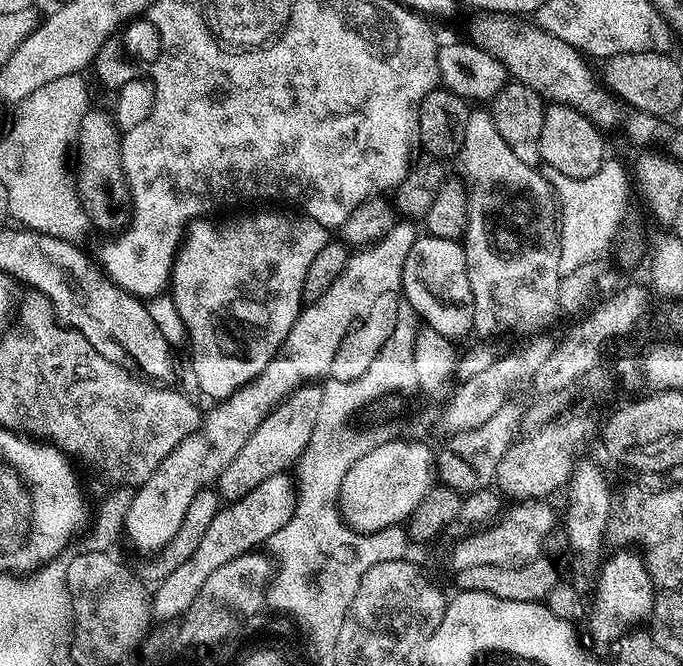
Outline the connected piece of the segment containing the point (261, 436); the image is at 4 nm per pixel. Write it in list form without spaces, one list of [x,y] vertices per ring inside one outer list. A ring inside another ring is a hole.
[[[319,383],[304,384],[301,388],[293,390],[261,422],[258,430],[250,434],[250,442],[246,442],[246,446],[238,450],[238,458],[234,458],[230,466],[226,466],[218,481],[221,497],[228,502],[241,499],[268,478],[287,473],[306,450],[310,442],[310,434],[314,434],[314,426],[318,426],[318,414],[321,411],[322,387]]]

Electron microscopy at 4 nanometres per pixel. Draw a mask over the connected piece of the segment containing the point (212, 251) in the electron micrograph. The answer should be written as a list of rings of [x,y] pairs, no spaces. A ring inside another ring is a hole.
[[[256,212],[220,225],[201,218],[187,229],[172,267],[170,293],[192,339],[192,372],[196,375],[196,384],[206,395],[213,396],[213,401],[233,395],[231,384],[241,383],[240,368],[259,370],[268,365],[284,347],[294,322],[300,317],[305,303],[306,270],[318,250],[328,244],[330,232],[313,220],[299,219],[291,220],[276,212]]]

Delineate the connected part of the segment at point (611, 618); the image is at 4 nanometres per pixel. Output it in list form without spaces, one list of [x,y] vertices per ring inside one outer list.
[[[624,548],[612,557],[605,559],[600,565],[596,586],[596,609],[591,609],[592,634],[600,644],[611,646],[616,643],[619,636],[625,635],[629,630],[649,619],[652,607],[656,601],[657,590],[652,585],[652,575],[648,569],[648,561],[640,552],[631,552]]]

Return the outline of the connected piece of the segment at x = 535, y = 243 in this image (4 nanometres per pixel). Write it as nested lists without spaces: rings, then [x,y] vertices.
[[[469,111],[466,118],[466,134],[462,138],[462,146],[460,153],[454,157],[454,164],[460,167],[459,179],[462,181],[462,187],[467,197],[468,205],[468,224],[465,226],[462,237],[462,245],[466,256],[466,270],[468,271],[470,292],[473,295],[474,318],[472,319],[472,327],[475,335],[480,338],[496,338],[499,332],[512,332],[515,328],[536,328],[532,330],[540,330],[543,324],[548,324],[558,315],[560,307],[558,300],[558,288],[562,269],[559,262],[559,236],[560,222],[558,219],[557,196],[552,191],[546,178],[543,176],[539,167],[531,168],[526,166],[526,162],[522,162],[514,155],[514,150],[510,150],[510,146],[506,146],[506,141],[502,139],[502,134],[498,134],[498,126],[494,126],[494,118],[491,111],[476,112]]]

